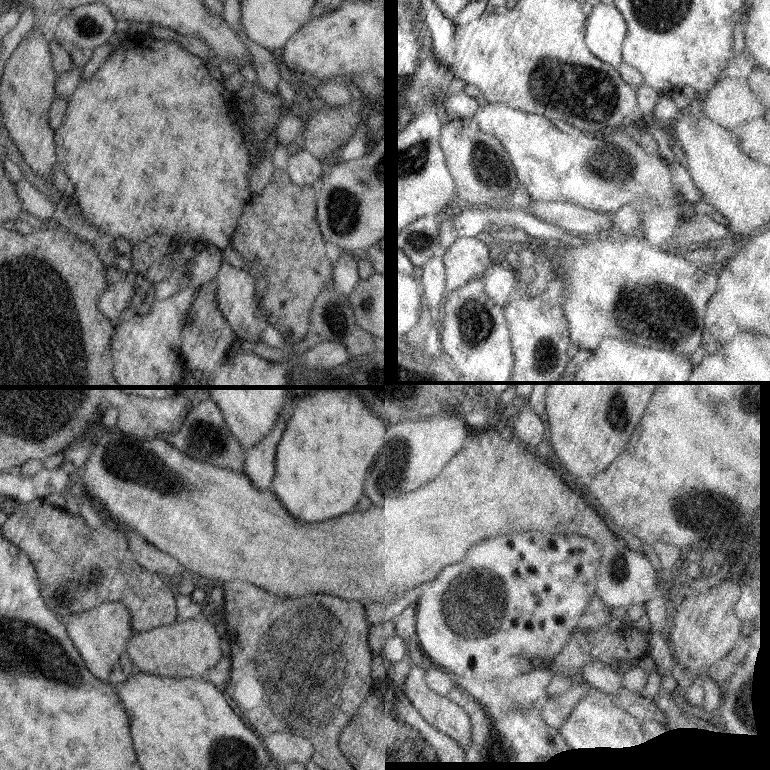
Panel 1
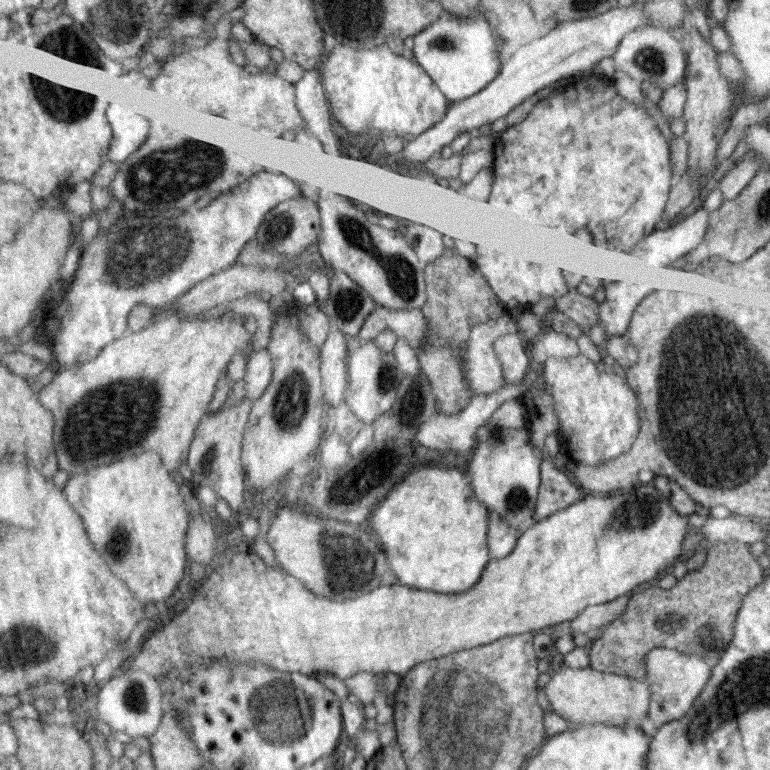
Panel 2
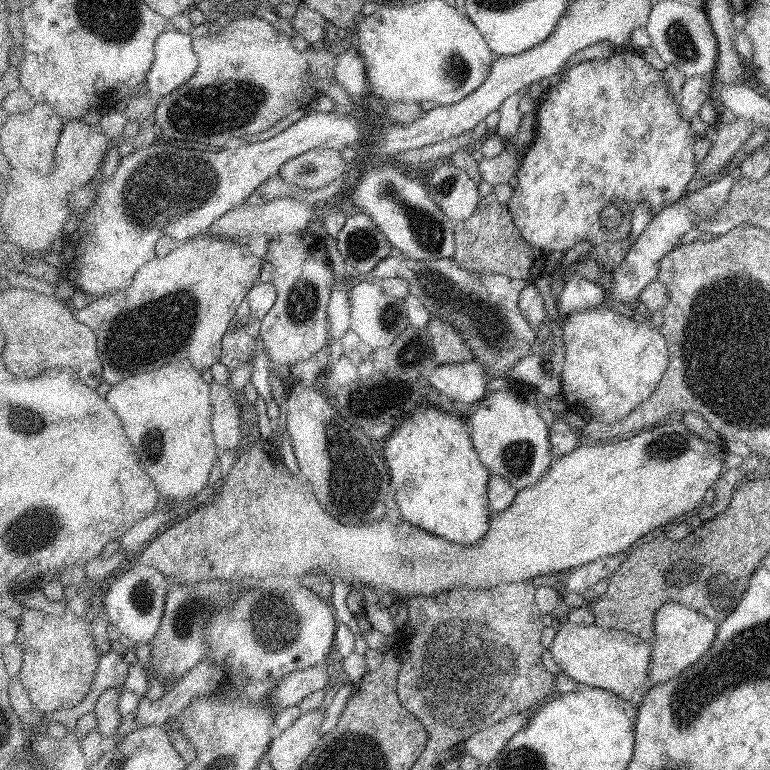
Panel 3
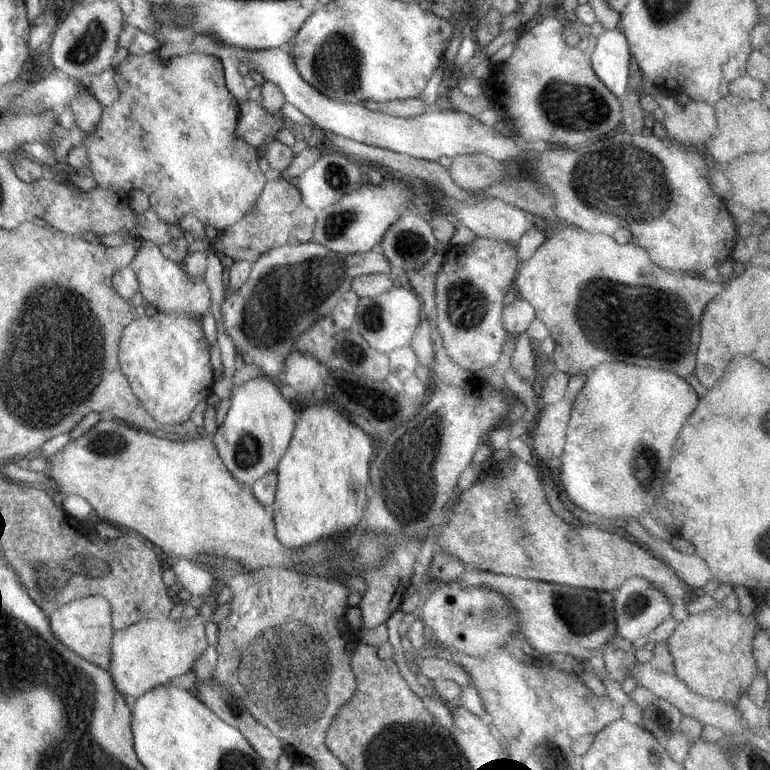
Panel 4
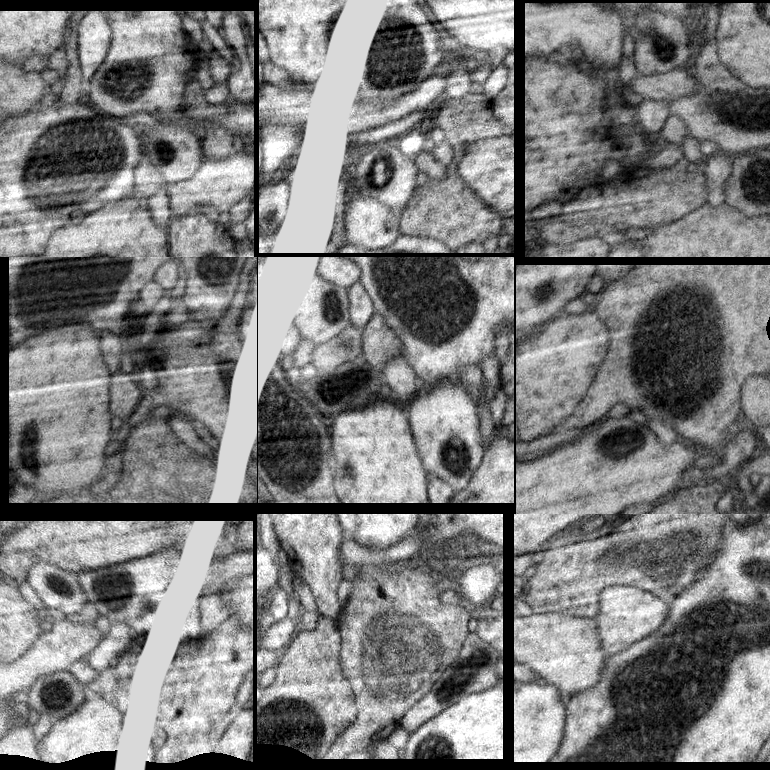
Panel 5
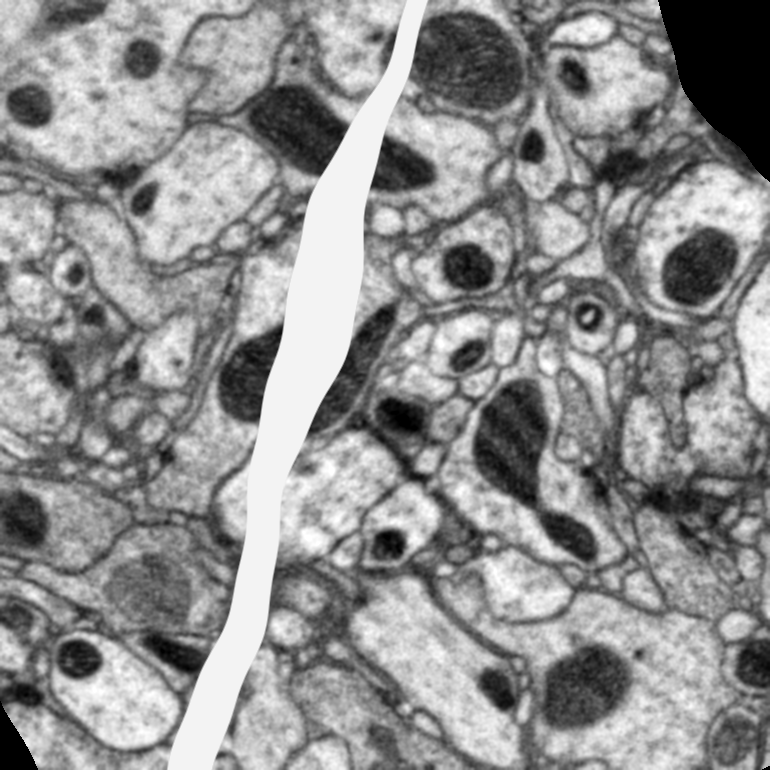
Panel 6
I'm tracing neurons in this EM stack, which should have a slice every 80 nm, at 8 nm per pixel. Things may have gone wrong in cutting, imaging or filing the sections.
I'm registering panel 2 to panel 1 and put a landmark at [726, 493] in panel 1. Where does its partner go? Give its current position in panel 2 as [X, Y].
[18, 623]

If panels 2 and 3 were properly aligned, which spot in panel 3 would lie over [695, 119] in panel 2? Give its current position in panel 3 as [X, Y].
[721, 99]

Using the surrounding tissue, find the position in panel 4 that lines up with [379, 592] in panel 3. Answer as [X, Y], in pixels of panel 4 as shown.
[374, 587]

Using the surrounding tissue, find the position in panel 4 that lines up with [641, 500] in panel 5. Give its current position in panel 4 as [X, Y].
[71, 496]

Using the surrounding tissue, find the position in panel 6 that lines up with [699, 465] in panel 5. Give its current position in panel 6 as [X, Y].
[501, 764]

